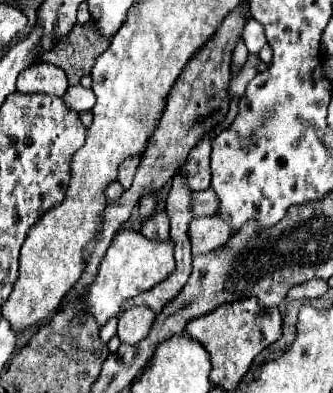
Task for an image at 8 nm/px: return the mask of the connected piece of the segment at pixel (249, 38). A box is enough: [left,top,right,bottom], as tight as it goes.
[243,18,265,54]

